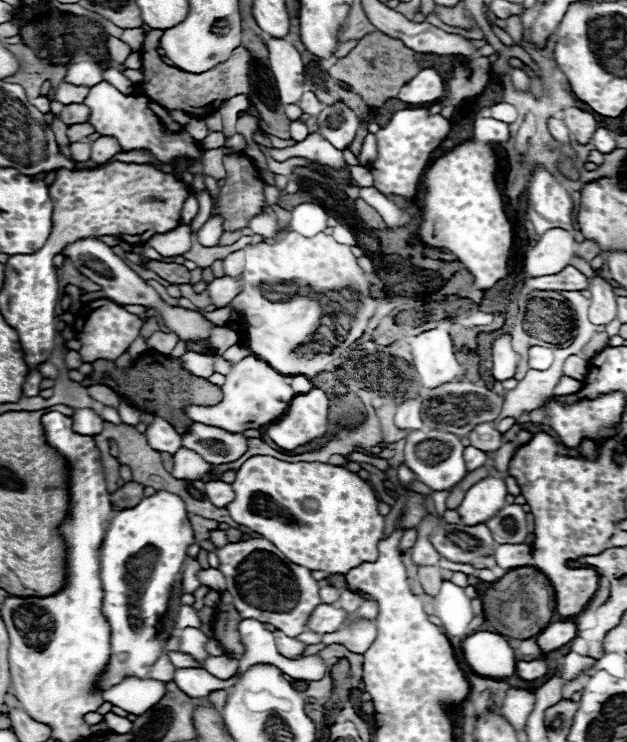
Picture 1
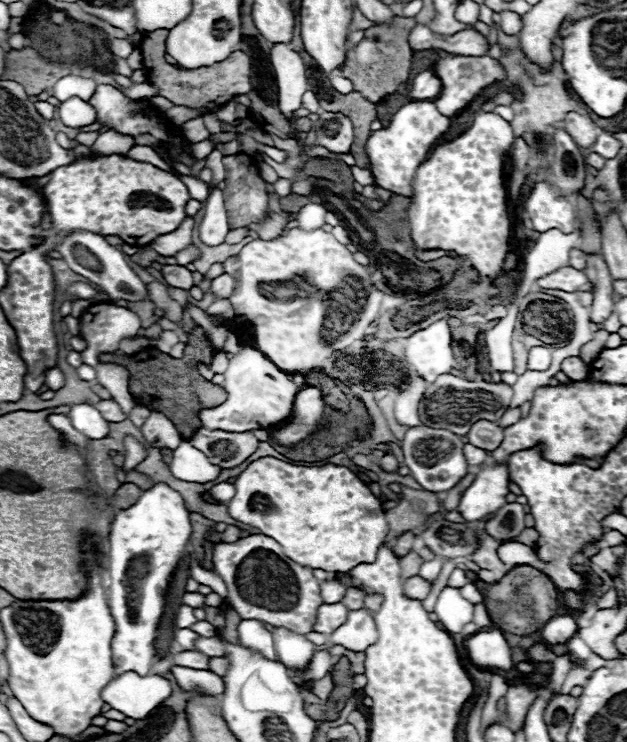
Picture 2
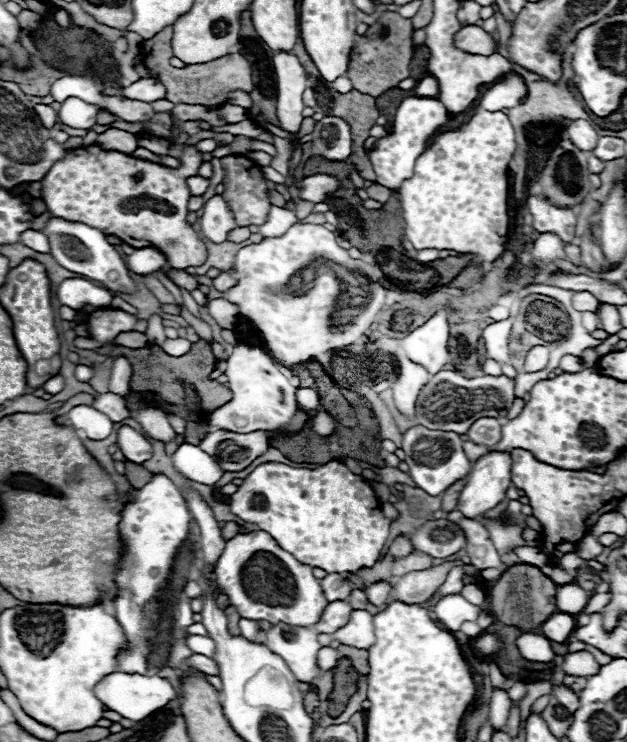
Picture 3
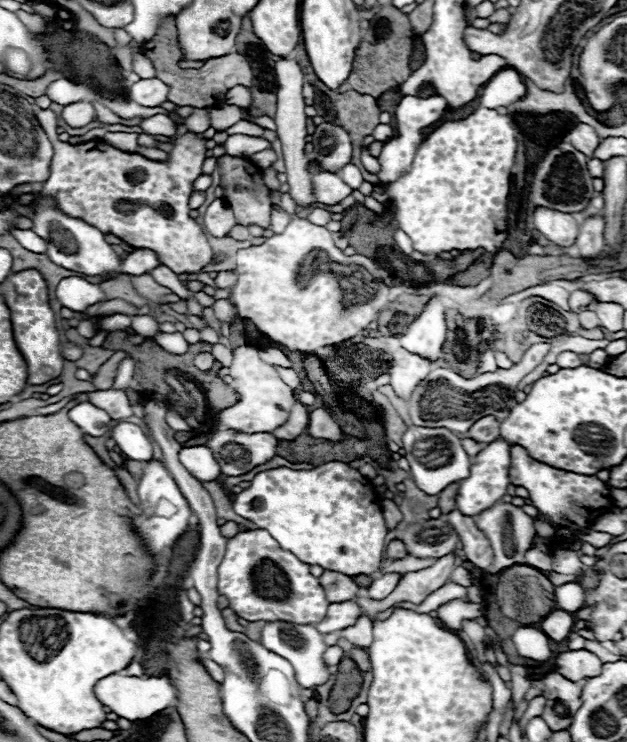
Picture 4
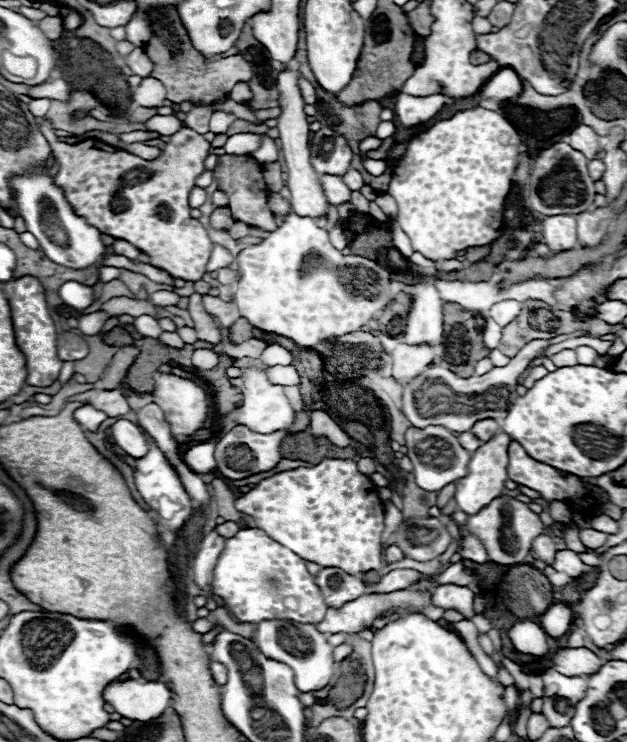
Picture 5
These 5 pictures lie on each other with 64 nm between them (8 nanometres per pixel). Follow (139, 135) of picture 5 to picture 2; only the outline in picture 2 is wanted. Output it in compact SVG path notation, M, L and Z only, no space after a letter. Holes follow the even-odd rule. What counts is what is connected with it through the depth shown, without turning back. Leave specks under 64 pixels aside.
M106 130L98 136L98 140L92 146L94 154L100 156L110 156L110 154L122 154L126 156L130 152L130 148L134 148L134 138L132 136L124 136L116 130Z

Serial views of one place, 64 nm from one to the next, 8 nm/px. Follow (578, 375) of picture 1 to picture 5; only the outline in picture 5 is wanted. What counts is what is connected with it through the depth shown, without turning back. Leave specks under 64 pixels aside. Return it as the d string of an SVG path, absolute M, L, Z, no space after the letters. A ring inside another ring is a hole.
M562 350L558 354L552 356L552 362L556 368L562 368L562 366L574 366L576 364L576 352L574 350Z

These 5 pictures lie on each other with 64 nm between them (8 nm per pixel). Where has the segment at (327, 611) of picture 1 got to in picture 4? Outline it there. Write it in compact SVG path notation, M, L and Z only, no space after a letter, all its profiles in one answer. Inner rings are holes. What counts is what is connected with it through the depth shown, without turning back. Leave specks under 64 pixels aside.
M348 600L348 602L342 602L342 604L330 604L328 606L328 612L324 616L324 620L320 620L316 626L318 632L322 634L330 634L330 632L340 632L348 626L354 626L356 620L364 614L364 610L354 602L354 600Z

